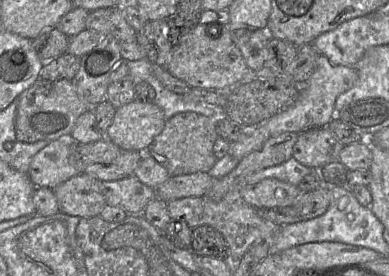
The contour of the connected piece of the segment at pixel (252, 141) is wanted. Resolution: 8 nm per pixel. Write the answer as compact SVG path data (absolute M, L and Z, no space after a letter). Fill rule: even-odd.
M320 55L316 70L306 83L300 85L300 96L296 103L254 129L242 129L242 136L231 145L230 154L240 161L248 154L259 150L271 137L286 132L300 134L311 129L327 127L336 116L337 97L354 87L357 81L358 74L354 67L334 65L327 57Z

